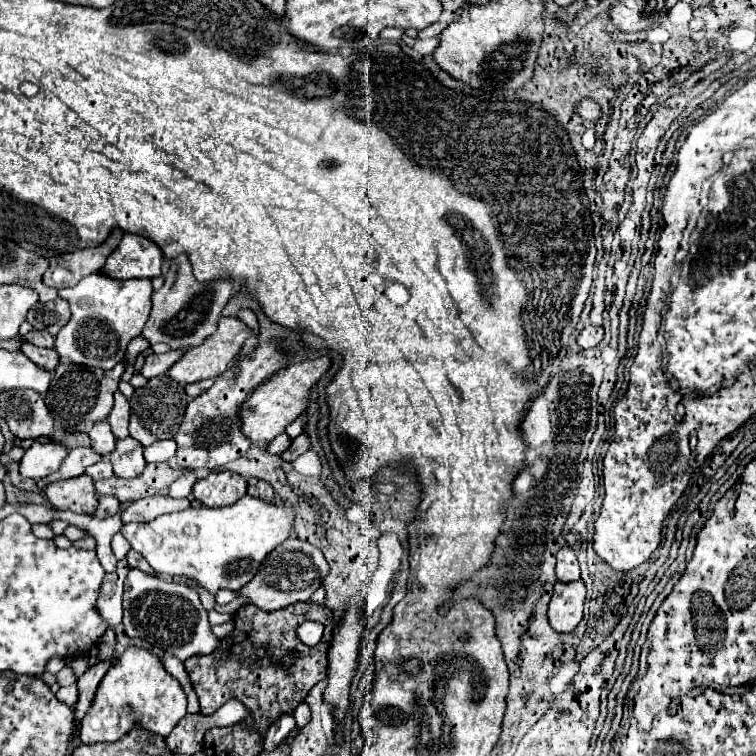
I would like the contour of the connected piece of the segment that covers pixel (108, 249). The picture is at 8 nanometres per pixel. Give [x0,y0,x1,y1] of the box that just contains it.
[43,230,123,288]

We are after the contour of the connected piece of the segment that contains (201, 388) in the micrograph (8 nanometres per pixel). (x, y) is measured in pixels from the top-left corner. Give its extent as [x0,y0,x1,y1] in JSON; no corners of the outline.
[185,380,215,398]

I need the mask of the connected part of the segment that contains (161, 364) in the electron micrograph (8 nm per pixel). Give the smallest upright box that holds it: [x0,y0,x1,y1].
[141,350,183,380]

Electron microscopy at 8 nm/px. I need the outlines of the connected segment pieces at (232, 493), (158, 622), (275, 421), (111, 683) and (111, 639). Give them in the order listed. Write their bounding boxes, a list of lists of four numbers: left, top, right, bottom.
[[193,472,247,506],[123,568,219,662],[239,358,329,446],[81,648,187,742],[97,628,115,662]]

